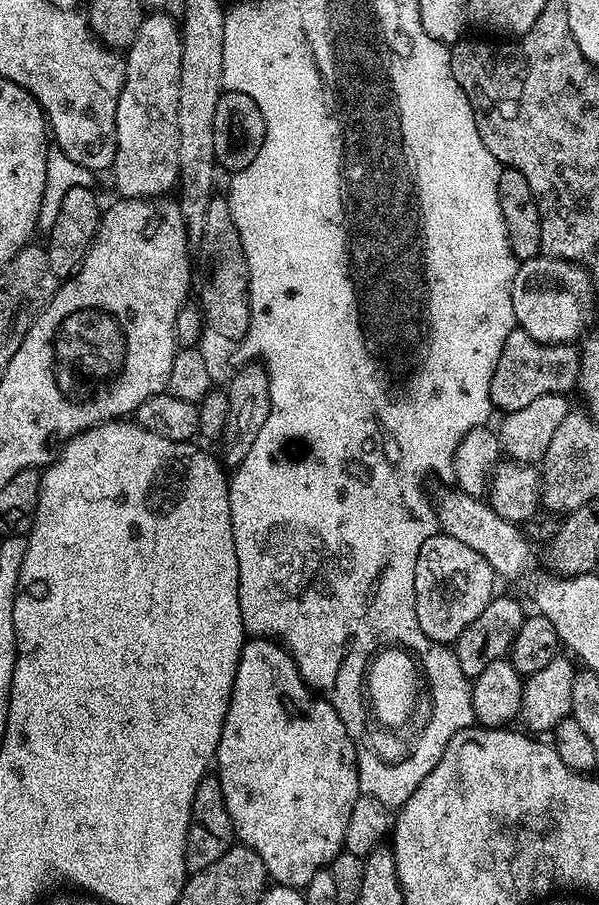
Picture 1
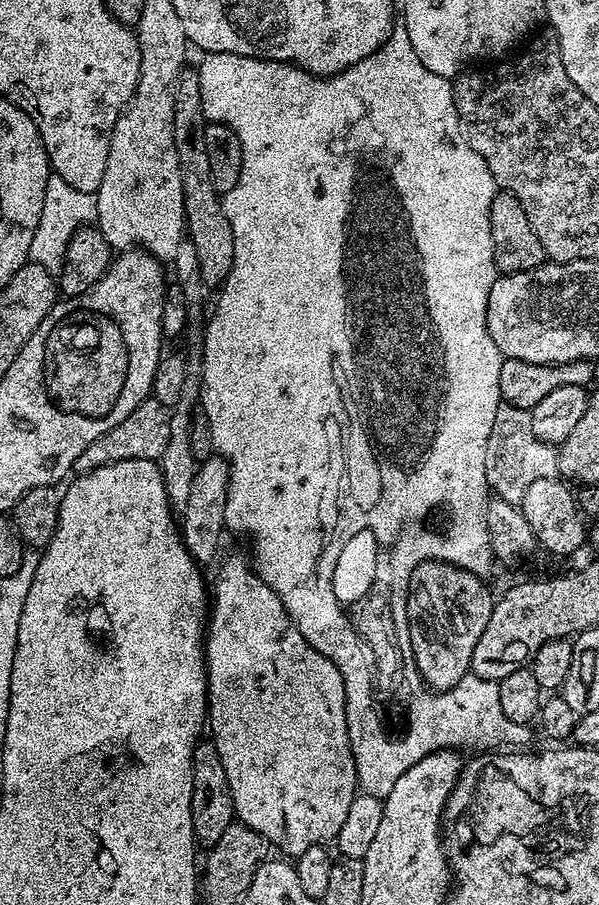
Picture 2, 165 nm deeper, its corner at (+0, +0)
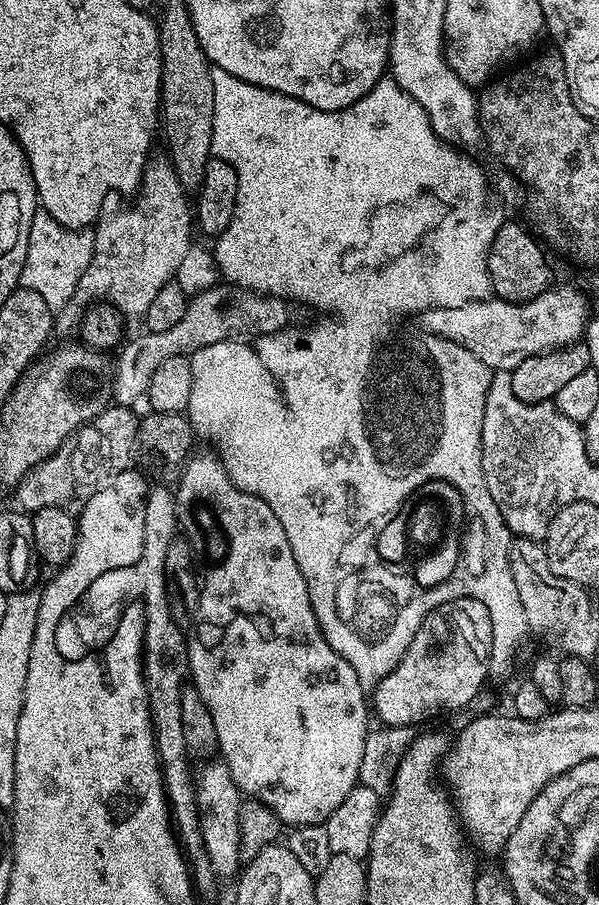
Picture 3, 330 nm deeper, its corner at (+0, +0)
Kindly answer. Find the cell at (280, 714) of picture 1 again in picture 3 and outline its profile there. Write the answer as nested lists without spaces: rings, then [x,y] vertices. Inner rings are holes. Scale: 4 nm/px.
[[[211,451],[201,456],[192,454],[187,459],[180,473],[180,485],[175,485],[176,511],[180,518],[183,535],[192,543],[192,551],[203,553],[207,540],[224,540],[224,557],[208,573],[203,573],[200,586],[200,601],[196,618],[187,633],[188,638],[188,670],[191,687],[202,694],[202,702],[206,702],[206,710],[210,710],[210,718],[214,718],[214,734],[218,734],[218,752],[225,766],[230,770],[234,782],[240,787],[245,797],[262,802],[280,819],[281,825],[301,828],[311,824],[324,824],[346,802],[346,794],[358,787],[359,767],[362,765],[363,747],[370,731],[370,700],[366,695],[366,685],[354,674],[354,666],[346,662],[332,648],[331,639],[318,626],[318,609],[310,606],[313,589],[306,586],[306,578],[302,578],[302,570],[298,570],[298,562],[294,562],[294,550],[290,550],[290,538],[286,538],[286,530],[282,530],[282,522],[278,522],[274,510],[262,502],[254,494],[242,490],[230,478],[220,457]]]

